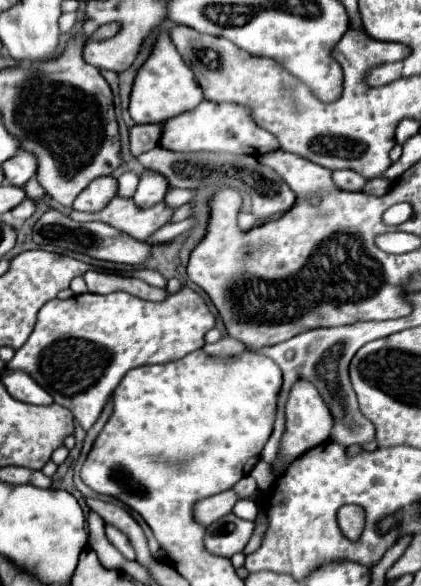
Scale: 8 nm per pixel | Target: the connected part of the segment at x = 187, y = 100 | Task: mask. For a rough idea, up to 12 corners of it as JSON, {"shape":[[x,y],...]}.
{"shape":[[161,32],[137,70],[129,114],[165,122],[203,100]]}

